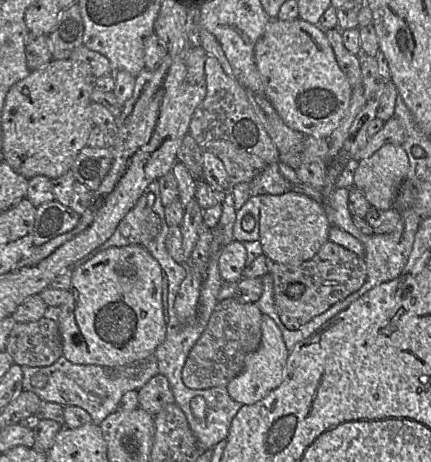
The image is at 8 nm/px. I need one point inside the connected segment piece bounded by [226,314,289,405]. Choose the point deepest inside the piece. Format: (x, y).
(263, 371)

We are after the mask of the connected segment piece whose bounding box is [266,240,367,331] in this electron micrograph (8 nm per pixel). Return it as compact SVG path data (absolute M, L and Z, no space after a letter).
M328 240L312 258L299 265L284 265L268 258L266 265L273 280L275 309L281 323L291 331L359 290L367 277L364 257Z

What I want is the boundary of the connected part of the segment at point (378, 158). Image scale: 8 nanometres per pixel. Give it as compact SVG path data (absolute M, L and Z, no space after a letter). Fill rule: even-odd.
M385 144L370 157L359 161L353 186L364 193L372 207L379 210L390 209L399 186L407 178L409 166L408 155L401 145Z

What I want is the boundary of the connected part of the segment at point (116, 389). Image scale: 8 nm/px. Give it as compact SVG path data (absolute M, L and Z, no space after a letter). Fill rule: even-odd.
M64 356L47 367L22 367L23 390L34 392L43 402L54 402L66 406L78 406L86 410L91 421L100 425L107 416L119 408L122 396L130 391L138 391L152 377L159 373L157 362L149 359L139 367L134 377L112 378L106 367L99 365L79 365L68 361Z

